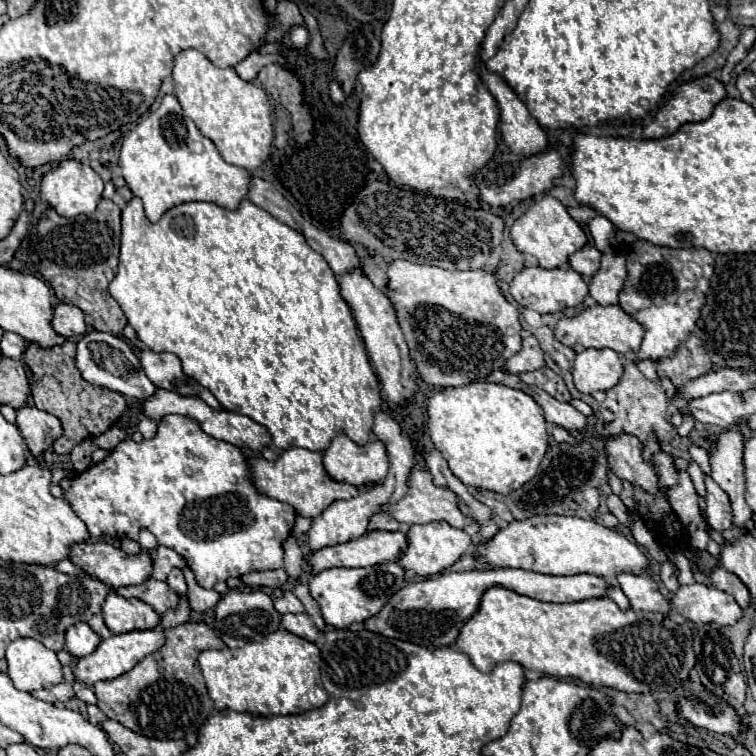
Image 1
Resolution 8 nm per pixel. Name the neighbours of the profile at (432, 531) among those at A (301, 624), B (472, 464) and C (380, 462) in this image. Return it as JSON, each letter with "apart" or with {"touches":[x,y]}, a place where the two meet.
{"A":"apart","B":"apart","C":"apart"}

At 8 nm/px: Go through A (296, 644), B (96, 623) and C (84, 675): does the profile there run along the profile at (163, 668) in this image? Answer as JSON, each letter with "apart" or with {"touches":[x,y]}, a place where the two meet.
{"A":{"touches":[203,676]},"B":"apart","C":{"touches":[136,663]}}

